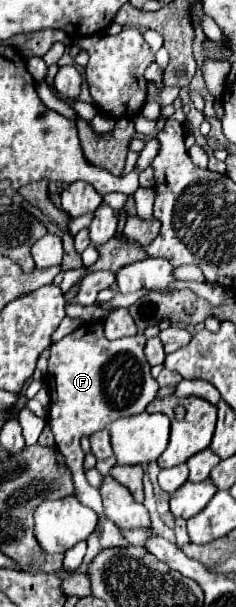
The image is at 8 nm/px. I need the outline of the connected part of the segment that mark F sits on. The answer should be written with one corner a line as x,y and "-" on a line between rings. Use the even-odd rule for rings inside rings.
84,323
62,341
52,343
48,357
48,393
50,393
50,413
48,421
56,437
56,447
64,455
66,465
72,471
76,497
82,505
88,505
98,513
98,520
104,517
104,507
96,487
90,487
84,477
84,451
80,447
82,435
92,435
106,429
112,421
136,415
146,409
146,405
156,397
158,383
150,375
150,365
144,357
146,337
142,333
134,337
124,337
108,341
104,337
102,323

